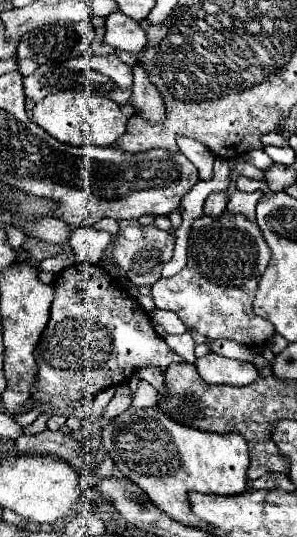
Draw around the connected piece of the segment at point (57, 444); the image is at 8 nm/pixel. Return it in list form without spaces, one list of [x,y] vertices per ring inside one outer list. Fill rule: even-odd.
[[[42,431],[36,435],[22,435],[16,439],[18,453],[32,453],[32,455],[52,455],[62,457],[72,463],[74,469],[82,469],[86,465],[86,455],[80,449],[80,443],[70,439],[70,435],[60,431]]]

